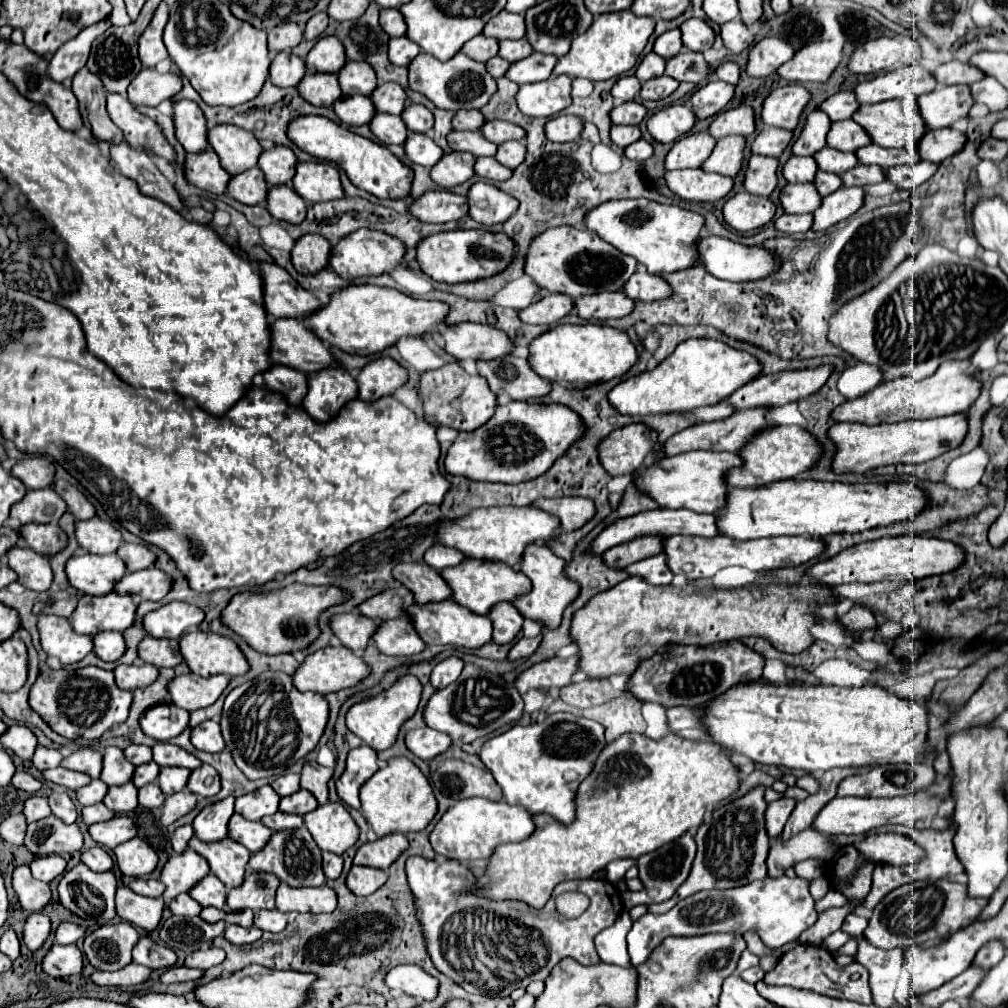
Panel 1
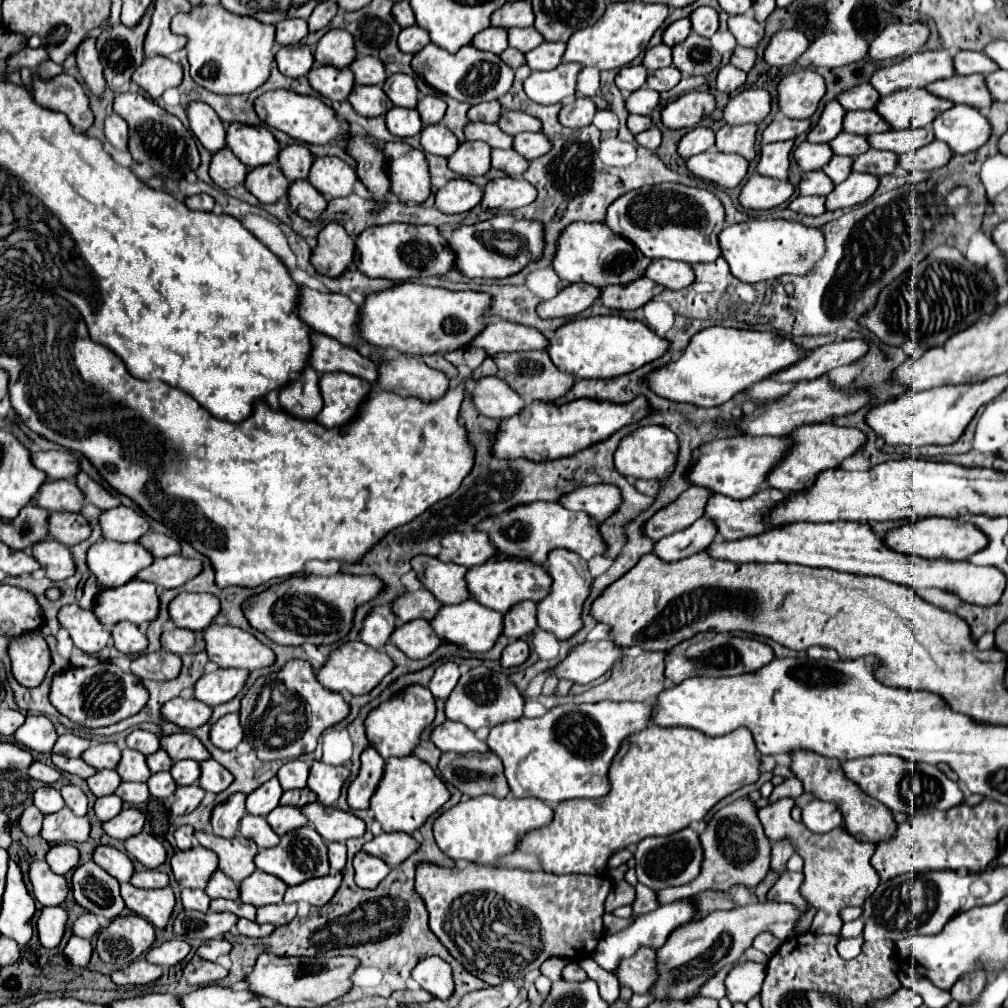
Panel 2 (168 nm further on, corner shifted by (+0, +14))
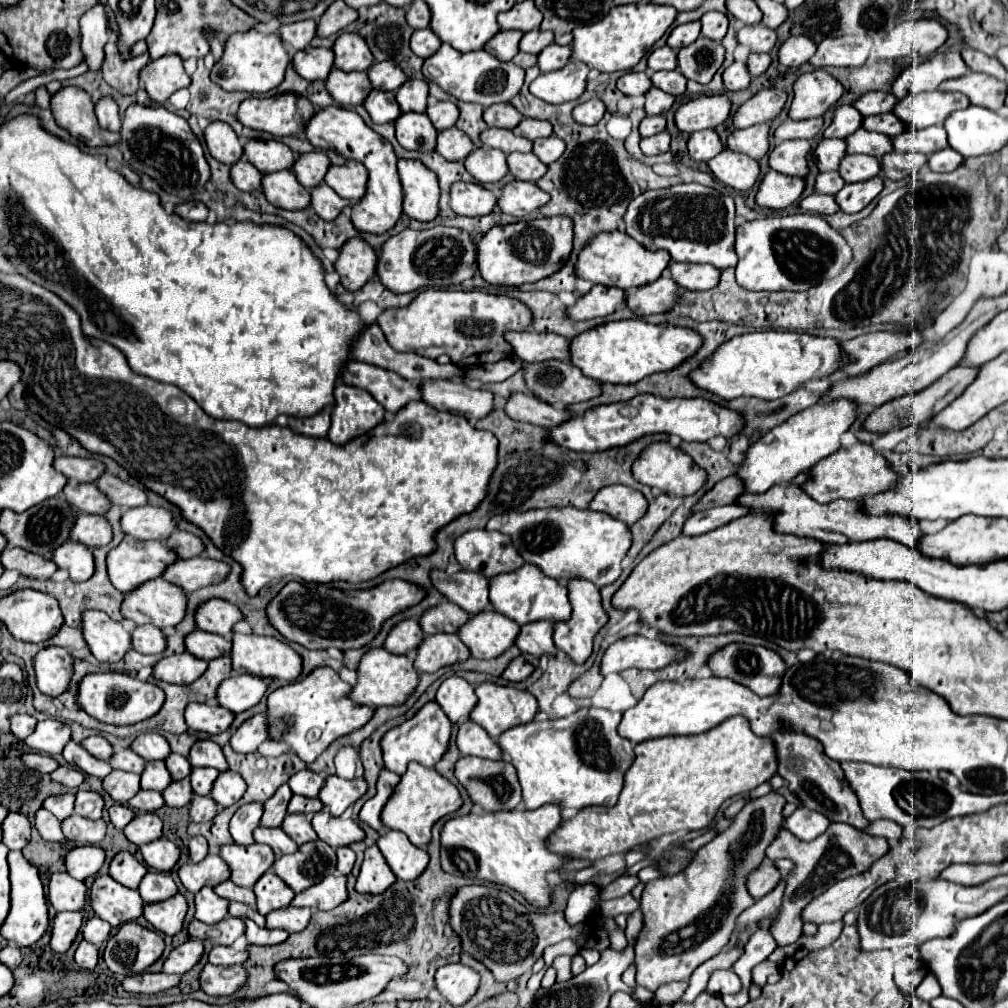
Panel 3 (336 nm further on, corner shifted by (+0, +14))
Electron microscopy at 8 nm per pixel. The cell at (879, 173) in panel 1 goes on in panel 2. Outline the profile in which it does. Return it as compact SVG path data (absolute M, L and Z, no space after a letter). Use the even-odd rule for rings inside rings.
M870 148L862 156L854 158L852 170L854 172L868 172L868 174L874 174L874 176L884 176L884 174L890 174L894 170L896 162L898 162L896 154Z

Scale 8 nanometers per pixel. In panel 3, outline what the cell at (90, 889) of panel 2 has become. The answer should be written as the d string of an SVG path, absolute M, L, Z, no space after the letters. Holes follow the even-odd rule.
M108 874L96 878L90 890L90 902L94 912L114 928L140 918L144 910L144 900L138 890L124 888Z

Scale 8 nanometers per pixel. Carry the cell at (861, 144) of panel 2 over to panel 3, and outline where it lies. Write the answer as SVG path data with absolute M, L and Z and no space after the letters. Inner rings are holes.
M864 128L856 130L848 140L848 154L868 154L868 156L884 156L894 150L892 138L878 134L878 132L868 132Z

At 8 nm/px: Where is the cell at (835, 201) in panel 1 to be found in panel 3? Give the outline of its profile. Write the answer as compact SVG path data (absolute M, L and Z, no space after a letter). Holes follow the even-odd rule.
M872 178L856 184L846 184L838 194L836 202L840 204L842 212L860 212L866 208L882 190L882 178Z

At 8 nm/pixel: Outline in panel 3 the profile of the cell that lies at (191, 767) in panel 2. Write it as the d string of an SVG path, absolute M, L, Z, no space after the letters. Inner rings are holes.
M194 768L192 776L190 776L194 792L200 794L200 796L208 796L210 790L212 790L214 780L218 778L218 774L220 772L216 768Z

